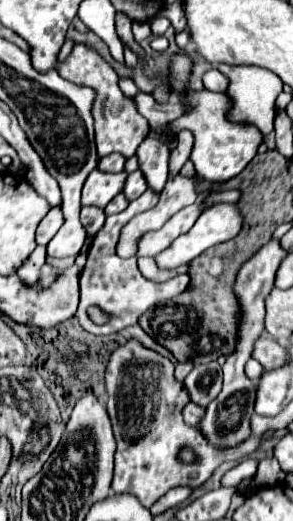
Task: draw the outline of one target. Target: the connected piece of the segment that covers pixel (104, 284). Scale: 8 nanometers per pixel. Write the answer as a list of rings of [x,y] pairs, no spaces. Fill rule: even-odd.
[[[147,189],[141,197],[133,199],[127,207],[127,211],[121,211],[117,215],[111,215],[107,217],[103,229],[95,235],[95,241],[89,249],[89,255],[87,255],[87,265],[85,269],[81,271],[81,279],[79,279],[79,285],[81,285],[81,299],[79,299],[79,309],[77,309],[77,319],[79,319],[79,325],[89,331],[91,335],[111,335],[111,333],[119,333],[121,329],[129,327],[129,325],[135,325],[137,319],[155,303],[159,301],[165,301],[165,299],[173,299],[175,295],[179,295],[181,291],[187,289],[189,285],[189,275],[177,275],[175,279],[167,281],[167,283],[149,283],[137,263],[135,263],[135,257],[131,259],[121,259],[117,253],[115,253],[115,245],[119,241],[119,231],[123,229],[123,225],[135,217],[137,213],[143,213],[151,207],[155,207],[155,203],[159,201],[159,193],[157,191],[151,191]],[[91,305],[97,305],[101,311],[105,311],[109,315],[109,321],[101,327],[95,327],[95,323],[91,323],[91,319],[87,317],[87,309]]]

